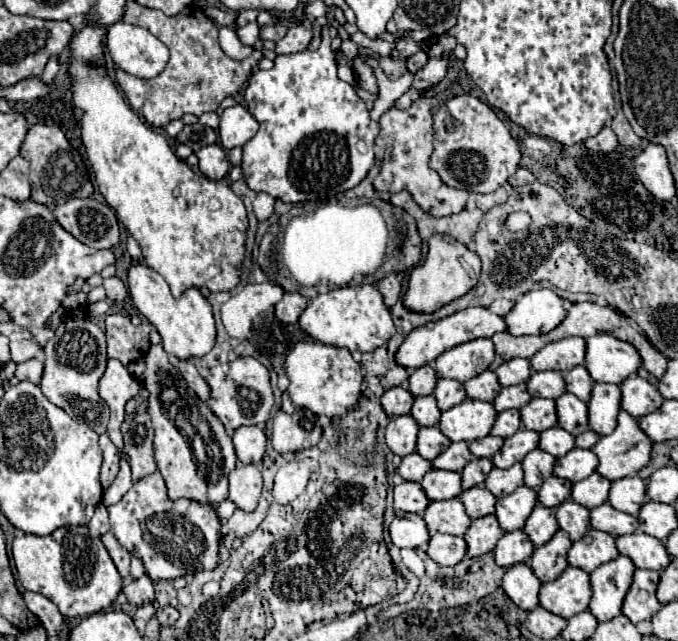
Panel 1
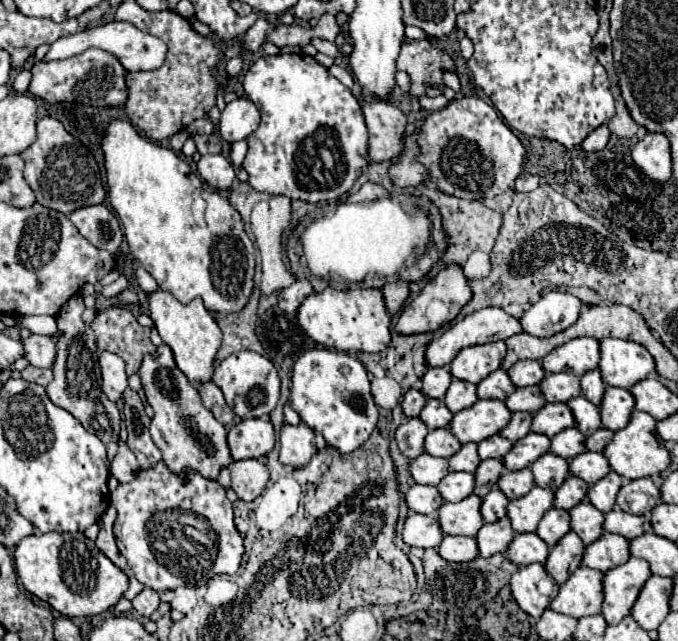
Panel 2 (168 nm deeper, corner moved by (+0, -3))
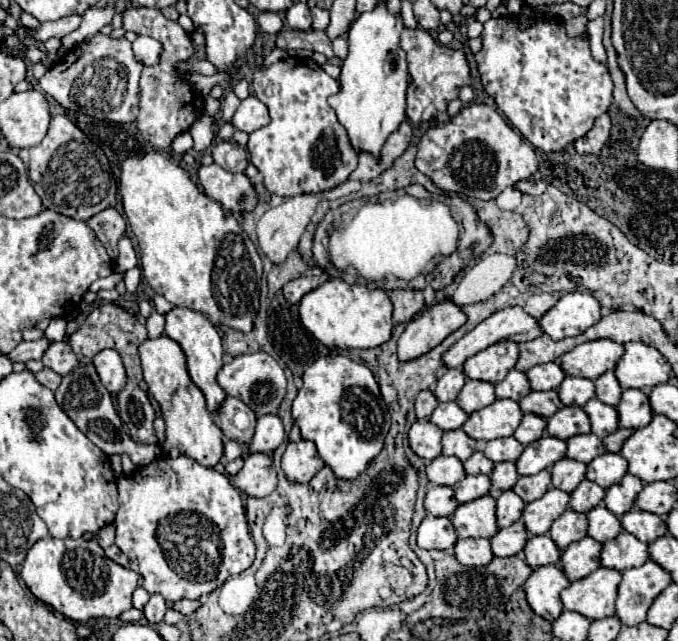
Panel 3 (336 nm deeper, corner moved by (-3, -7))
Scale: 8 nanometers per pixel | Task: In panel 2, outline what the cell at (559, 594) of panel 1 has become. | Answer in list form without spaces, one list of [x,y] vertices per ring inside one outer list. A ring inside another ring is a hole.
[[[579,567],[573,575],[559,587],[557,597],[551,601],[551,609],[575,619],[595,615],[601,611],[603,603],[603,573]]]

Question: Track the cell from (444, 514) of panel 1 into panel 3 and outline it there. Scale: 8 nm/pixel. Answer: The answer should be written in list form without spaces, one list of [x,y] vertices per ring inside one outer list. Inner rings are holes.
[[[490,495],[462,503],[452,515],[458,537],[486,537],[492,539],[498,531],[496,501]]]

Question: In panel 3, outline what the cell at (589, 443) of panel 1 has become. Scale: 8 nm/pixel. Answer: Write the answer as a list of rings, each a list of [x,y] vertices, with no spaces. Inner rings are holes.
[[[620,427],[618,431],[614,431],[612,435],[608,435],[608,437],[602,439],[602,441],[604,441],[604,447],[606,447],[608,451],[612,451],[612,453],[618,453],[620,447],[624,445],[624,439],[628,439],[628,435],[632,435],[632,433],[634,433],[632,429],[624,429],[624,427]]]

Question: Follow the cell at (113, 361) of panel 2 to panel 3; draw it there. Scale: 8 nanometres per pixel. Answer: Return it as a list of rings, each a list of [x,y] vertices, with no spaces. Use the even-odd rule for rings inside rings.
[[[102,349],[94,355],[92,359],[100,379],[102,379],[102,385],[112,393],[116,395],[124,383],[126,383],[126,371],[124,371],[124,363],[118,355],[118,351],[114,349]]]

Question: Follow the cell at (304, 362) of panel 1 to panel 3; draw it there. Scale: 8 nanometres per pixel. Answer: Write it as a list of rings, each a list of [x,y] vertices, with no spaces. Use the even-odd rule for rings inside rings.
[[[326,355],[316,359],[304,371],[302,379],[304,379],[304,387],[298,391],[296,399],[292,401],[292,417],[294,423],[300,427],[302,439],[316,443],[318,455],[334,471],[338,479],[356,479],[356,475],[364,473],[368,463],[372,463],[372,459],[382,451],[384,437],[390,429],[390,415],[386,413],[386,405],[382,403],[380,387],[372,371],[366,365],[356,363],[348,357]]]

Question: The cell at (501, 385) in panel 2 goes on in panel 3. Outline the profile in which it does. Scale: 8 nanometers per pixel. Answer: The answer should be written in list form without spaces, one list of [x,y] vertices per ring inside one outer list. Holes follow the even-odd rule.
[[[512,369],[504,381],[496,383],[496,397],[498,399],[514,399],[514,401],[520,401],[524,399],[524,395],[528,395],[532,389],[530,389],[530,383],[528,383],[528,377],[524,371],[516,371]]]

